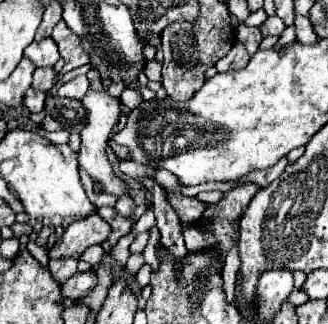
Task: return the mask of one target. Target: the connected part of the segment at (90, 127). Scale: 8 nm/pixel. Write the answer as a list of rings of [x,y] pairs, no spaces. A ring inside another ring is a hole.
[[[90,89],[90,91],[84,95],[82,105],[86,107],[88,119],[86,119],[86,127],[84,127],[82,133],[80,133],[80,137],[82,137],[82,149],[80,149],[80,153],[78,153],[78,163],[80,163],[80,167],[92,177],[94,185],[98,185],[98,187],[102,189],[102,193],[110,193],[110,195],[114,195],[116,199],[120,199],[120,197],[124,197],[124,195],[130,195],[130,187],[124,183],[122,175],[118,175],[118,173],[112,169],[112,165],[110,165],[110,161],[108,161],[108,157],[106,157],[106,145],[108,145],[106,141],[108,141],[108,137],[110,137],[112,125],[114,125],[114,123],[118,121],[118,117],[120,117],[120,101],[118,101],[116,97],[106,95],[104,91],[92,91],[92,89]]]

